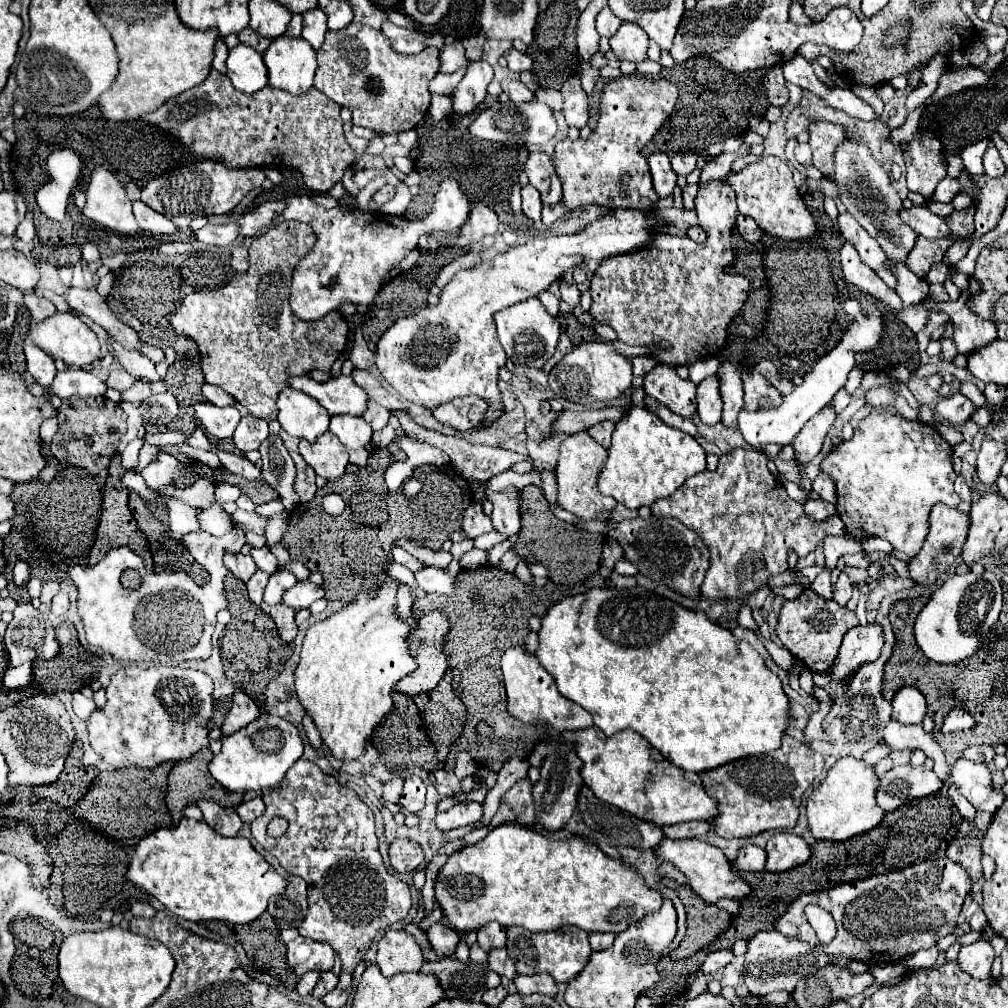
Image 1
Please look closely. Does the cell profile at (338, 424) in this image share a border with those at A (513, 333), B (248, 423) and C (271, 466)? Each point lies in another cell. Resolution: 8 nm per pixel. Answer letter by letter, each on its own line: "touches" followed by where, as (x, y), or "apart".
A: apart
B: apart
C: apart

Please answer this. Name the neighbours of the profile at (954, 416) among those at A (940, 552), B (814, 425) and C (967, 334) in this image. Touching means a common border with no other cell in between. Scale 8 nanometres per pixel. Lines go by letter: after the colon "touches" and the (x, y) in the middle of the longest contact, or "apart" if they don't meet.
A: apart
B: apart
C: apart

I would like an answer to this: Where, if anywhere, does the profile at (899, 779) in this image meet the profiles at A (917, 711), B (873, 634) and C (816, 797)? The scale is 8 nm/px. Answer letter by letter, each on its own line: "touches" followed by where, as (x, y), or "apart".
A: apart
B: apart
C: touches (875, 798)

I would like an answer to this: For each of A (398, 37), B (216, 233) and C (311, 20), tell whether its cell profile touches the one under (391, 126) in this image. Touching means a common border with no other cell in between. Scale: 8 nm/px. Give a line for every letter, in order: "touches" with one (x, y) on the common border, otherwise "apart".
A: touches (404, 53)
B: apart
C: touches (323, 40)

